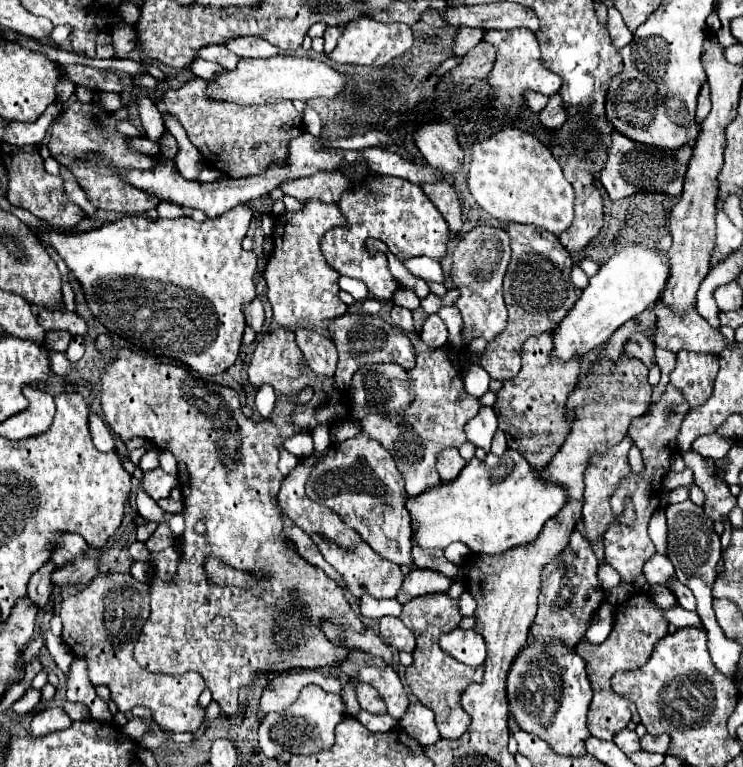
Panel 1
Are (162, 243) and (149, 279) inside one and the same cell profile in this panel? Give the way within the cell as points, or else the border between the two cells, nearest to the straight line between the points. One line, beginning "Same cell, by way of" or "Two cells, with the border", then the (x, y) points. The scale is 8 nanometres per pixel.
Same cell, by way of (157, 261)

